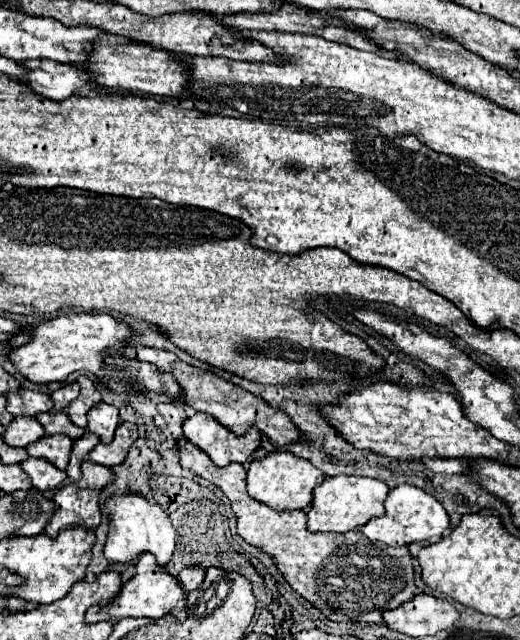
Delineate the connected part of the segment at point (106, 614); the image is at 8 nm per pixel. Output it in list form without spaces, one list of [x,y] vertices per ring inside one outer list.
[[[143,555],[137,559],[135,563],[135,575],[123,585],[123,589],[119,591],[119,595],[109,601],[109,603],[97,603],[87,611],[87,623],[99,623],[99,621],[121,621],[127,617],[149,617],[153,621],[165,617],[165,615],[173,615],[177,621],[185,621],[187,613],[185,613],[185,597],[187,593],[179,587],[177,579],[171,577],[167,571],[161,571],[159,565],[155,565],[155,557],[151,555]]]

